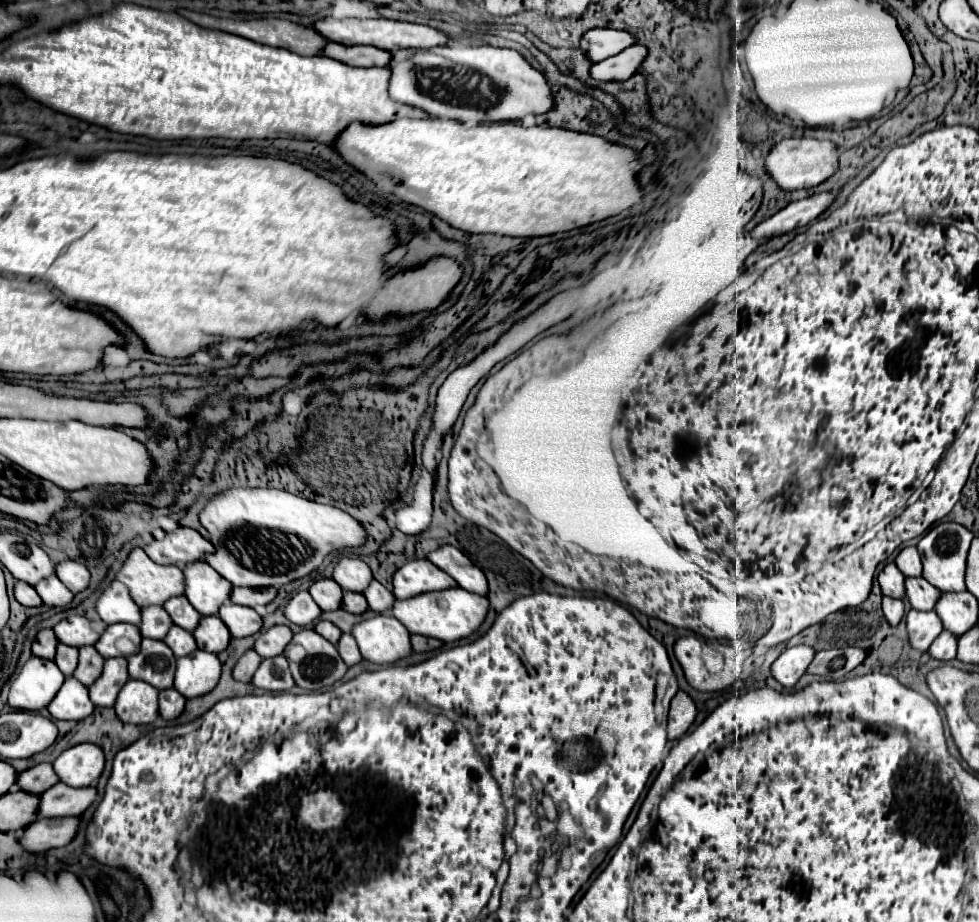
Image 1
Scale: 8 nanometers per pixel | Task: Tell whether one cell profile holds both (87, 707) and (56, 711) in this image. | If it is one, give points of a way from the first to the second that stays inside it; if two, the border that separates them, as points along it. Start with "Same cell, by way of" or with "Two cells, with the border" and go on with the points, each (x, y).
Same cell, by way of (72, 709)

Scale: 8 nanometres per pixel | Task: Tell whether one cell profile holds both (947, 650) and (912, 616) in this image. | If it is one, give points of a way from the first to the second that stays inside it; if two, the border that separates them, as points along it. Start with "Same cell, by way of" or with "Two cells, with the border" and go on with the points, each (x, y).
Two cells, with the border (928, 652), (928, 649), (930, 648), (932, 641), (936, 639), (936, 637), (938, 637), (939, 635), (939, 632), (942, 632), (944, 629)

